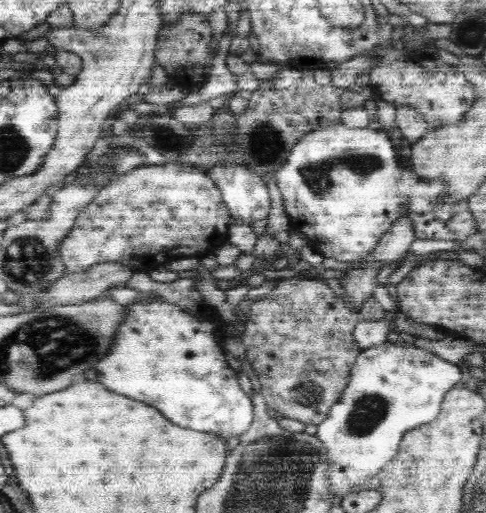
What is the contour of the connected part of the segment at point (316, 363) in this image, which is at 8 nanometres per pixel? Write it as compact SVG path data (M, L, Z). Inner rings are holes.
M290 277L289 279L281 279L277 282L274 290L270 290L262 300L254 302L250 306L249 318L244 326L245 334L242 337L243 345L245 346L245 359L247 369L255 380L256 386L261 386L261 395L270 409L270 412L275 412L282 417L299 420L304 424L319 425L329 414L329 410L341 399L341 394L345 391L349 383L349 376L353 370L354 363L358 355L362 352L356 340L353 339L353 332L356 324L360 322L359 311L352 309L350 304L344 302L336 295L323 280L316 278Z

